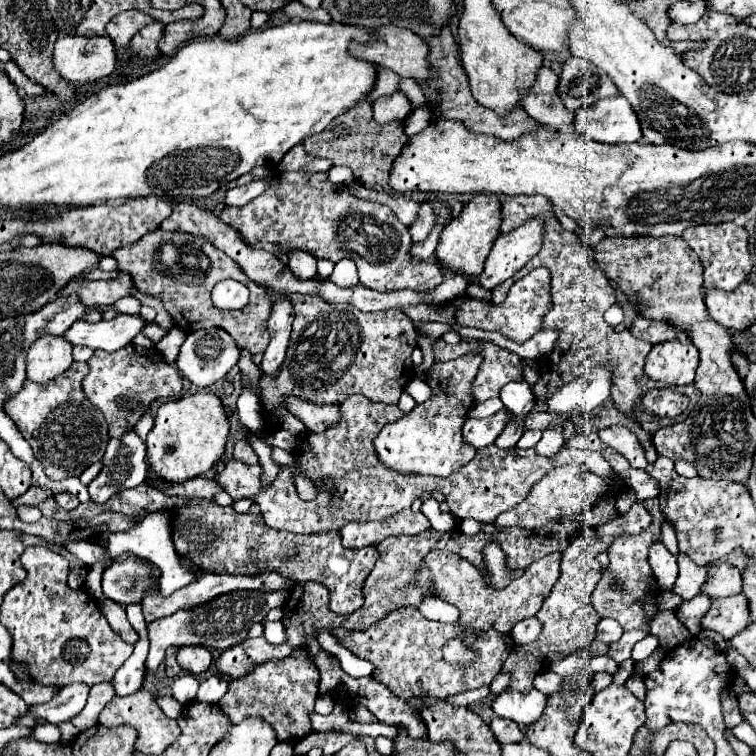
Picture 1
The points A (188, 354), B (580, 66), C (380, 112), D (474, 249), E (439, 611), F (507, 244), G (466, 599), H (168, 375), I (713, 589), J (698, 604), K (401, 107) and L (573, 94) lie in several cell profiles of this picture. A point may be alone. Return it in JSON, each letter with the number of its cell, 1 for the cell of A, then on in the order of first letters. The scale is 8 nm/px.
{"A":1,"B":2,"C":3,"D":4,"E":5,"F":6,"G":7,"H":8,"I":9,"J":10,"K":3,"L":2}

